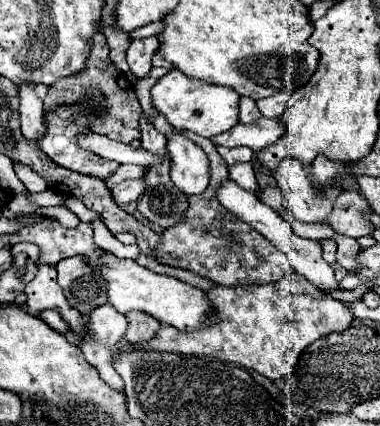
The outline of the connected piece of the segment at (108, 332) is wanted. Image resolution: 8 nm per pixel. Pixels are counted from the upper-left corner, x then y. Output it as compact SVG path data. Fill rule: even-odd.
M106 303L90 313L90 329L94 331L94 337L82 341L80 345L86 361L98 369L100 377L110 387L124 392L123 380L112 364L112 349L126 335L126 315L116 313L116 309L110 303Z

